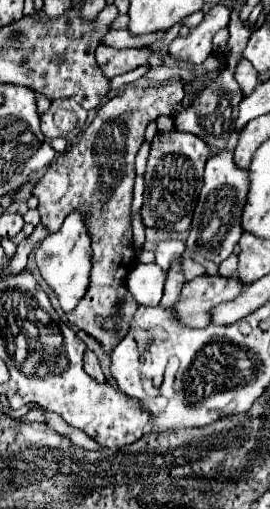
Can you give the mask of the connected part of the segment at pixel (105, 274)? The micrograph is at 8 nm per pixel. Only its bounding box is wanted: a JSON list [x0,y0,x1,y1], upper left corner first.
[33,81,185,355]

